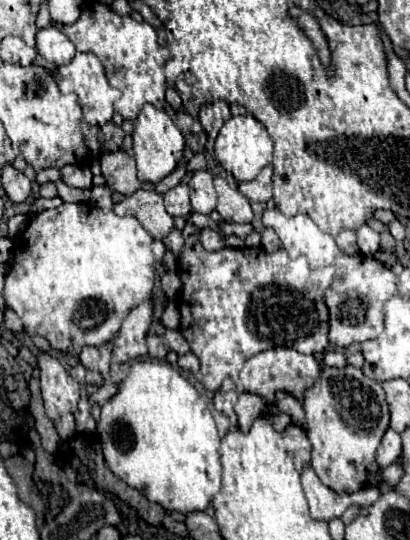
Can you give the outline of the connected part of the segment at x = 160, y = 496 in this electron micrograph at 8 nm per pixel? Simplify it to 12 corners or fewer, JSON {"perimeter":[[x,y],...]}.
{"perimeter":[[138,359],[98,424],[150,502],[206,510],[231,423],[166,360]]}

